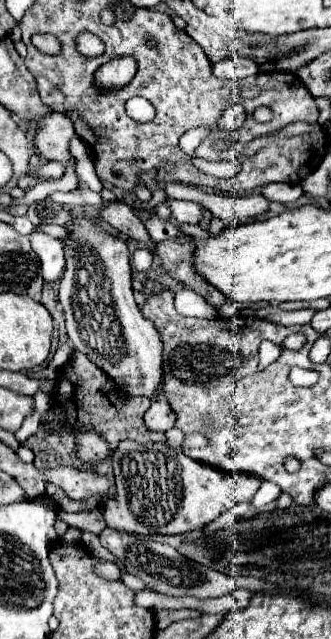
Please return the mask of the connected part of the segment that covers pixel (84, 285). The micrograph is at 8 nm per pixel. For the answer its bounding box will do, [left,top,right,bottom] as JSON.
[59,217,161,397]

